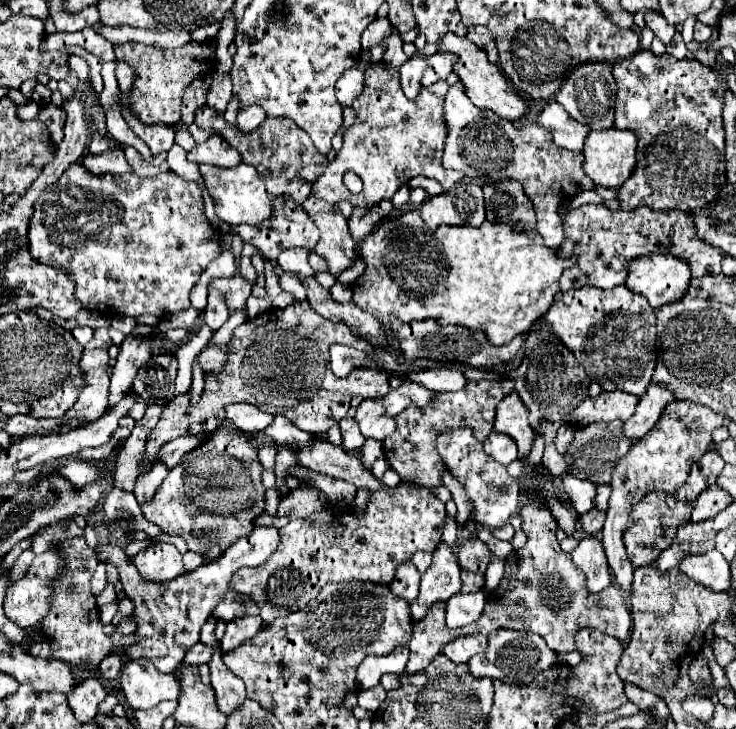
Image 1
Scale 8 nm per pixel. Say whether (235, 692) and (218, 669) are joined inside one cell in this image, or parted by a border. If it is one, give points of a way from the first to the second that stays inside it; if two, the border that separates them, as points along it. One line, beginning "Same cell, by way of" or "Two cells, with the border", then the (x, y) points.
Same cell, by way of (226, 681)

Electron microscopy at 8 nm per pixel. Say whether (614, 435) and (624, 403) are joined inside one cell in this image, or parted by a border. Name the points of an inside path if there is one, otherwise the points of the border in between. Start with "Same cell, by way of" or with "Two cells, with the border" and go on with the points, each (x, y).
Two cells, with the border (576, 428), (584, 428), (585, 426), (594, 423), (609, 423), (610, 421), (616, 419), (622, 420), (622, 423), (624, 423)

